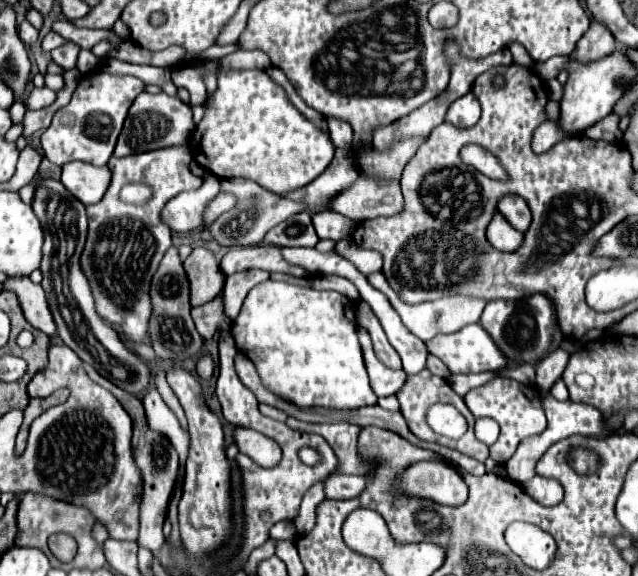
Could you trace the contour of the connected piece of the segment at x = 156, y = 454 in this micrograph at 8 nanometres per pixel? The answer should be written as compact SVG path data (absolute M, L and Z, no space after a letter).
M85 365L89 377L99 383L101 387L105 387L107 391L111 391L117 401L123 405L123 409L129 413L129 417L133 417L133 455L137 459L137 465L143 473L143 501L141 501L141 529L139 529L139 545L141 547L147 547L151 551L159 551L165 543L165 537L163 537L163 521L165 521L165 515L167 515L167 501L171 499L171 493L173 493L173 487L175 487L175 481L177 481L177 471L179 471L179 457L175 453L175 449L171 447L169 439L157 431L151 431L149 425L147 425L147 415L145 415L145 409L143 409L143 403L127 393L127 391L119 391L115 389L113 383L109 383L105 377L101 377L91 365Z

